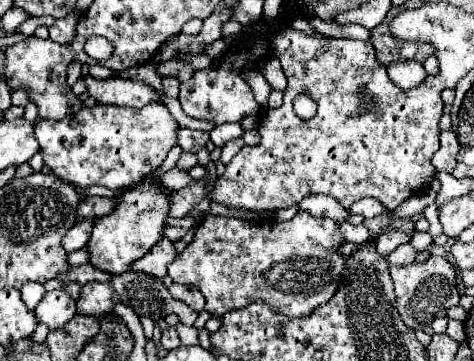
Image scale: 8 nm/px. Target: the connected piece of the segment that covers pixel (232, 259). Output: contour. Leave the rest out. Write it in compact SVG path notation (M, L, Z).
M305 211L277 225L207 215L197 227L193 243L169 265L169 277L175 283L195 285L207 299L205 309L215 317L257 299L267 301L283 315L303 317L337 291L345 269L345 257L337 253L341 243L343 237L335 221L317 219Z

